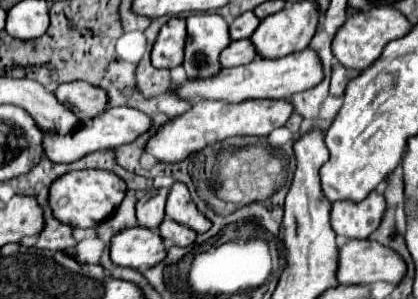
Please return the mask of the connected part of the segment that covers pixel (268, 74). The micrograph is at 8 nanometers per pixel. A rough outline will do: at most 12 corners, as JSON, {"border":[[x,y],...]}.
{"border":[[312,48],[178,88],[184,100],[286,98],[324,80]]}

